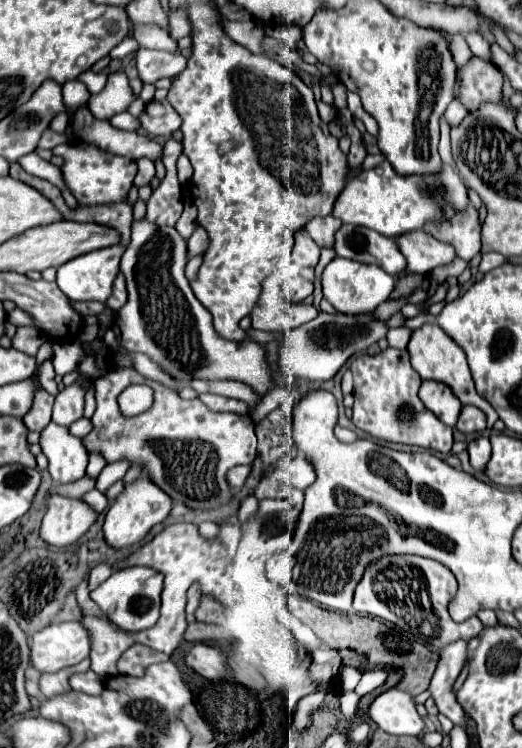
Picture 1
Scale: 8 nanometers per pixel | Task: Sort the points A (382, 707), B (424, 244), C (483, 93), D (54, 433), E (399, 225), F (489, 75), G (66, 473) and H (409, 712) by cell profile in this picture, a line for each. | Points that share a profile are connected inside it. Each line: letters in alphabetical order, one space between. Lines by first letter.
A H
B
C F
D G
E

